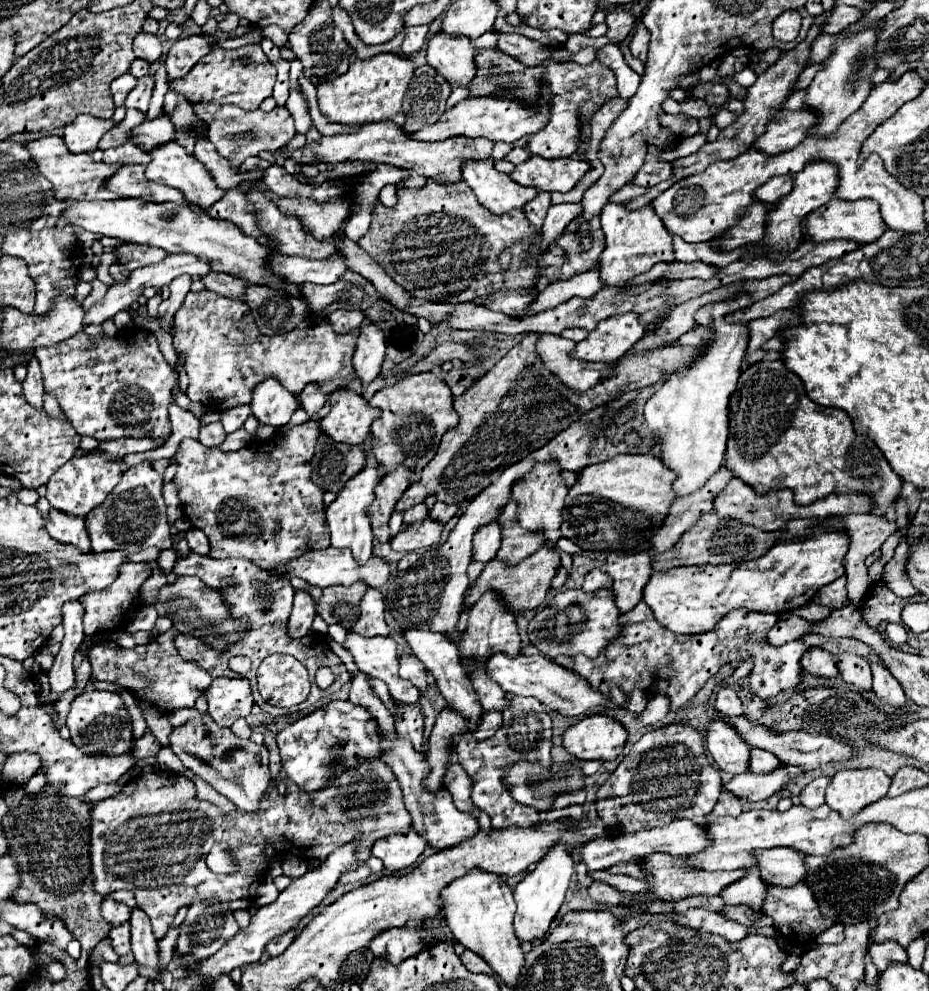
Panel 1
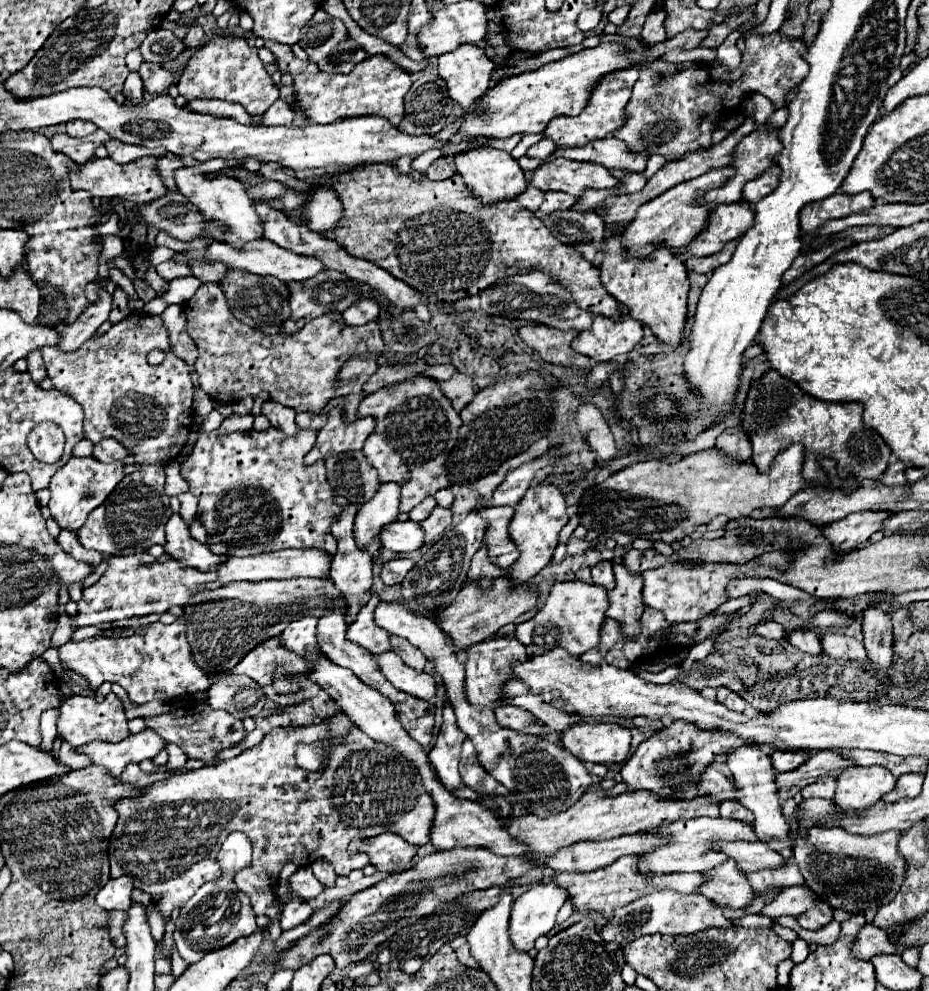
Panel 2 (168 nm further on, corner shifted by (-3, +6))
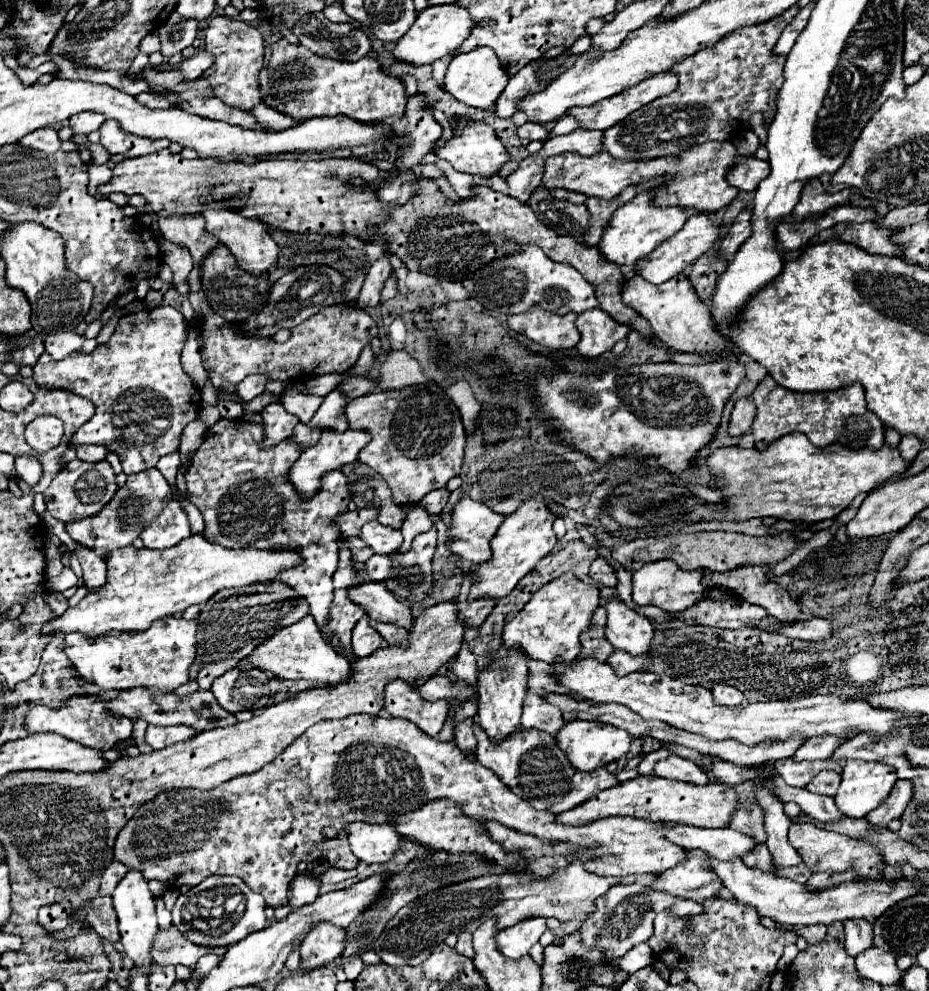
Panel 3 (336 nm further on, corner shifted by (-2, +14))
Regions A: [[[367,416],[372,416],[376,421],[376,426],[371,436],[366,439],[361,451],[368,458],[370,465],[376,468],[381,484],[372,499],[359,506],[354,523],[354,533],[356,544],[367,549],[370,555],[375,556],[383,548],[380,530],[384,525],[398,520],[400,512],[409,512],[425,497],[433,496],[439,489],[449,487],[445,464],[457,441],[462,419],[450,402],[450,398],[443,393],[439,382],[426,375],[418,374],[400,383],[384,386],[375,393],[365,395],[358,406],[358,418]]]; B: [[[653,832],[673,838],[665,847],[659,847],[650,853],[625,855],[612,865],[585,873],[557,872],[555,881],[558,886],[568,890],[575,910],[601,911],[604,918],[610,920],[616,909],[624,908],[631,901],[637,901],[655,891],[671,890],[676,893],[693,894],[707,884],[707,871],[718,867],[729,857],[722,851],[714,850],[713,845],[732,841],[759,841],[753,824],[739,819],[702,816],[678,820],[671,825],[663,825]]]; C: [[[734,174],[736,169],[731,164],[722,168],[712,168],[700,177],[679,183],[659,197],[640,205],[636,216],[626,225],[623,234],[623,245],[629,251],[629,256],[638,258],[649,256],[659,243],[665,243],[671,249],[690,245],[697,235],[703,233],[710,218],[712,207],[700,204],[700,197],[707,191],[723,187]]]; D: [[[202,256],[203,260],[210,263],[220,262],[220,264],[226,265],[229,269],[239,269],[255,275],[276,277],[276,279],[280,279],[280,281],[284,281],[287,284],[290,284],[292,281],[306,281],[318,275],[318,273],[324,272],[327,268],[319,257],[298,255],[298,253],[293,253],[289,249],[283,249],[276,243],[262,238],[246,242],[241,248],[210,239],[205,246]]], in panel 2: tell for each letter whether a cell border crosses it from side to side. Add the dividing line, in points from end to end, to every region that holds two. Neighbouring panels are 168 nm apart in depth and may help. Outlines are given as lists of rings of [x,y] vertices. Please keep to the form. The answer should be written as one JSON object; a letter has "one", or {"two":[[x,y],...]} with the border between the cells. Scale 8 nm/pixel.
{"A":{"two":[[381,483],[392,481],[400,487],[400,511]]},"B":{"two":[[641,855],[638,867],[645,873],[682,871],[700,871],[705,873]]},"C":"one","D":"one"}

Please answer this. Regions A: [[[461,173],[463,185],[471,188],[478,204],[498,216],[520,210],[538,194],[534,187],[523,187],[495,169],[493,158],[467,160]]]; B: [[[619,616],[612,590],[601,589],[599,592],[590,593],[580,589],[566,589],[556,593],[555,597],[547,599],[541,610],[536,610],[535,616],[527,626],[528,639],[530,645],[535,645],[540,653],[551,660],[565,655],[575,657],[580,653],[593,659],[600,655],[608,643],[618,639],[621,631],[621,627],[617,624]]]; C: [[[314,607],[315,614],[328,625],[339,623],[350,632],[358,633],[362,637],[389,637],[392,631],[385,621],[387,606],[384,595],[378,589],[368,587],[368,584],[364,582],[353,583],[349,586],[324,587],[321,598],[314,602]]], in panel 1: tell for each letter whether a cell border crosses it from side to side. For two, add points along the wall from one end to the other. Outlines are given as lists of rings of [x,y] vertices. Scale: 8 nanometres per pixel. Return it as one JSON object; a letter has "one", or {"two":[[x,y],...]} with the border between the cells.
{"A":"one","B":"one","C":{"two":[[368,587],[360,598],[357,620],[349,630]]}}

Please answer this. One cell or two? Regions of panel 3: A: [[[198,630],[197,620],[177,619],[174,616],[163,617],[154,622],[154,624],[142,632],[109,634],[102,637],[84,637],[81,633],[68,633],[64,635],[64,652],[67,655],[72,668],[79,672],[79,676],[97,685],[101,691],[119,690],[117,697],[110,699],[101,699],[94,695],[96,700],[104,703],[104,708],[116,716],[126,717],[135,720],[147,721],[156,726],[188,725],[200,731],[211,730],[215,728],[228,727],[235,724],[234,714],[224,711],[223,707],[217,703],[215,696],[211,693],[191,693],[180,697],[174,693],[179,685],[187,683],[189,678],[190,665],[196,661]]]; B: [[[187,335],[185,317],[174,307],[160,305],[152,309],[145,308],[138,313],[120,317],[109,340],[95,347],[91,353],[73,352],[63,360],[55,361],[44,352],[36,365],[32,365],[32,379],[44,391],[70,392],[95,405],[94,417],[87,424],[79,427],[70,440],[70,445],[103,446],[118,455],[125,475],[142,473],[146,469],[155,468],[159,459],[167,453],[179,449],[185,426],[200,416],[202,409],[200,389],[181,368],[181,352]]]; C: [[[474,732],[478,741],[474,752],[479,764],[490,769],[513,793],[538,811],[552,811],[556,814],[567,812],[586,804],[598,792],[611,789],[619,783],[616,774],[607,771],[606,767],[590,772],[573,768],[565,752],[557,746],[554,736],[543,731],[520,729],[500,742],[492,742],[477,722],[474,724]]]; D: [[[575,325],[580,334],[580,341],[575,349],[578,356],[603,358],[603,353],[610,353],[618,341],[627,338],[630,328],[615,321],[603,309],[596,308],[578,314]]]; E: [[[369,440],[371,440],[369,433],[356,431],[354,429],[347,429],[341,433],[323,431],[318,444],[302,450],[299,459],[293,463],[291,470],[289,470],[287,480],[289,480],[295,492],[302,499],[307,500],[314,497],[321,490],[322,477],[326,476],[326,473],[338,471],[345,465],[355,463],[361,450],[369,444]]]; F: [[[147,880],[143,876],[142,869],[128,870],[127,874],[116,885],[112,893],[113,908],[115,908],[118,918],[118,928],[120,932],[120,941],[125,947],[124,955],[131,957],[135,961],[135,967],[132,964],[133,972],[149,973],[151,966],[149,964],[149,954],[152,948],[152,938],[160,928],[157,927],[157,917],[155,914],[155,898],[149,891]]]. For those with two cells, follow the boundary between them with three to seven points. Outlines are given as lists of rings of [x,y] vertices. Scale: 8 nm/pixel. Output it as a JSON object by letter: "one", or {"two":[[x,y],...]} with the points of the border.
{"A":{"two":[[119,690],[128,688],[136,683],[142,684],[148,689],[172,690]]},"B":"one","C":"one","D":"one","E":"one","F":"one"}

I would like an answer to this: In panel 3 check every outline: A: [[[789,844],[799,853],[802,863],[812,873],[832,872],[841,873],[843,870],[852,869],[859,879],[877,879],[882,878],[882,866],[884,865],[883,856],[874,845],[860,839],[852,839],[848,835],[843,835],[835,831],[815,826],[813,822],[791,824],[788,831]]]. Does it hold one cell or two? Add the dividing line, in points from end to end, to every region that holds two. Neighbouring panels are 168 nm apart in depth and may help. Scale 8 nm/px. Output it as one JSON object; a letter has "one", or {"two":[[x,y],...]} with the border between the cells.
{"A":"one"}

